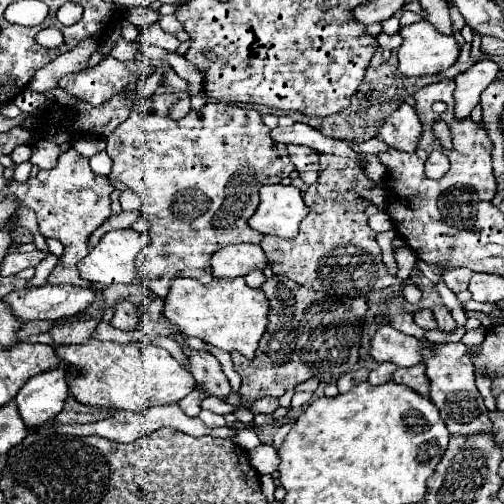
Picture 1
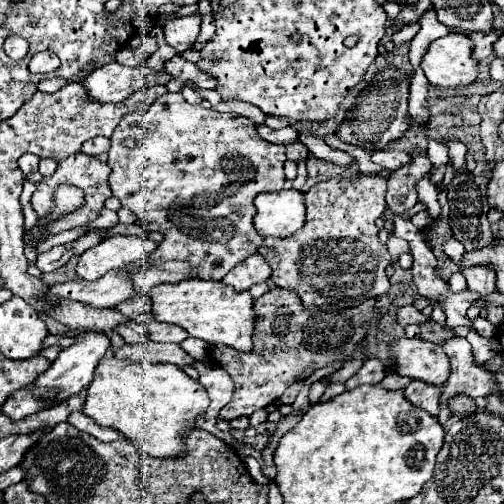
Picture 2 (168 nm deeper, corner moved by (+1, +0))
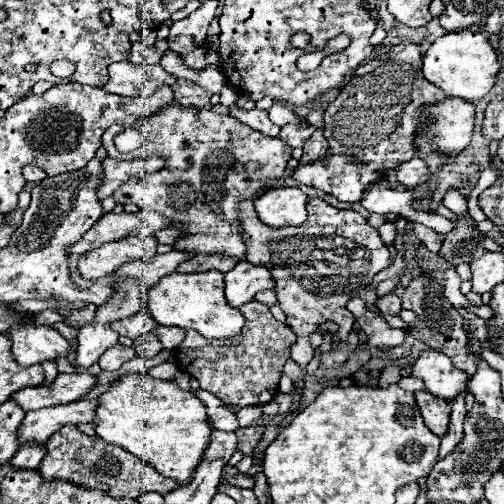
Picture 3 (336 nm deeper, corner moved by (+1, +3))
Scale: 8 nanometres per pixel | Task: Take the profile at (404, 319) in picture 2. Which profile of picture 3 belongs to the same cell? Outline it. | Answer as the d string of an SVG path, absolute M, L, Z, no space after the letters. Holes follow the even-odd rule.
M390 292L390 294L386 294L386 296L380 296L380 298L376 298L376 308L382 312L382 314L400 314L400 298L394 294L394 292Z

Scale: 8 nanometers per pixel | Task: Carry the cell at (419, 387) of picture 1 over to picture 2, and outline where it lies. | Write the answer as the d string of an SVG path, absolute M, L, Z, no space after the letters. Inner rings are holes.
M412 379L406 387L404 387L404 395L408 397L410 403L414 403L416 407L428 411L430 415L438 415L438 409L440 409L440 395L442 395L442 389L438 385L428 385L426 381L416 381Z

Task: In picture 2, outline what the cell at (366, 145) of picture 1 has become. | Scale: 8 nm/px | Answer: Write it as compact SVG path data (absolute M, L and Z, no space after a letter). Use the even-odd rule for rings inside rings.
M384 149L384 151L374 151L372 153L372 161L376 165L380 165L380 167L386 167L386 169L394 171L400 165L410 163L410 155L404 153L404 151L388 151L388 149Z

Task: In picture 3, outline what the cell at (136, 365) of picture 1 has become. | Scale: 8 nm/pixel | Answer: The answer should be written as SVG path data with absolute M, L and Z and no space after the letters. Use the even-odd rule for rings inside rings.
M128 374L110 386L110 390L98 400L100 406L94 424L96 434L102 440L136 454L164 478L178 482L178 486L186 486L192 480L210 442L206 406L196 394L180 390L174 380L154 380L142 374Z

